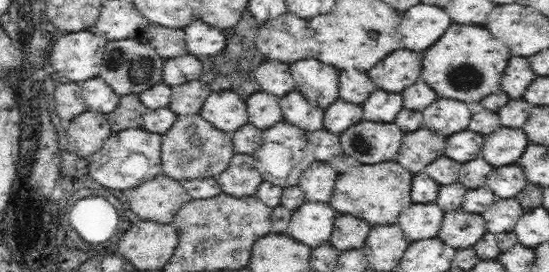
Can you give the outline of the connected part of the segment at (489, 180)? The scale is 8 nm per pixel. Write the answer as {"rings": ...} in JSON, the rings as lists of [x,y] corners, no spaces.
{"rings":[[[519,164],[509,165],[509,167],[493,166],[486,177],[486,184],[494,191],[494,195],[503,199],[516,197],[527,182],[525,172]]]}

